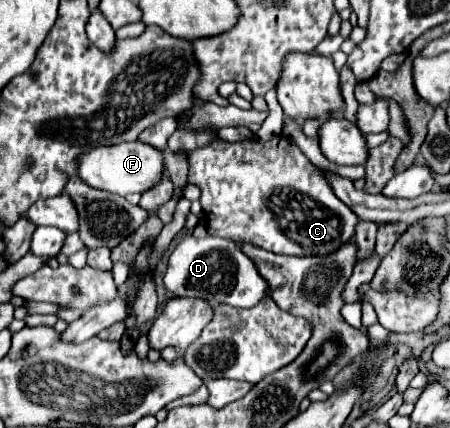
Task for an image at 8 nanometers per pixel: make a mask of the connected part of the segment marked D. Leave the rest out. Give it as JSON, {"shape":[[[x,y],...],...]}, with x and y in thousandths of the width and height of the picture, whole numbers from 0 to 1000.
{"shape":[[[409,556],[378,593],[378,626],[369,631],[364,664],[391,692],[453,696],[467,715],[511,710],[524,720],[560,720],[591,687],[591,654],[573,640],[564,612],[533,584],[524,561],[511,556]]]}

